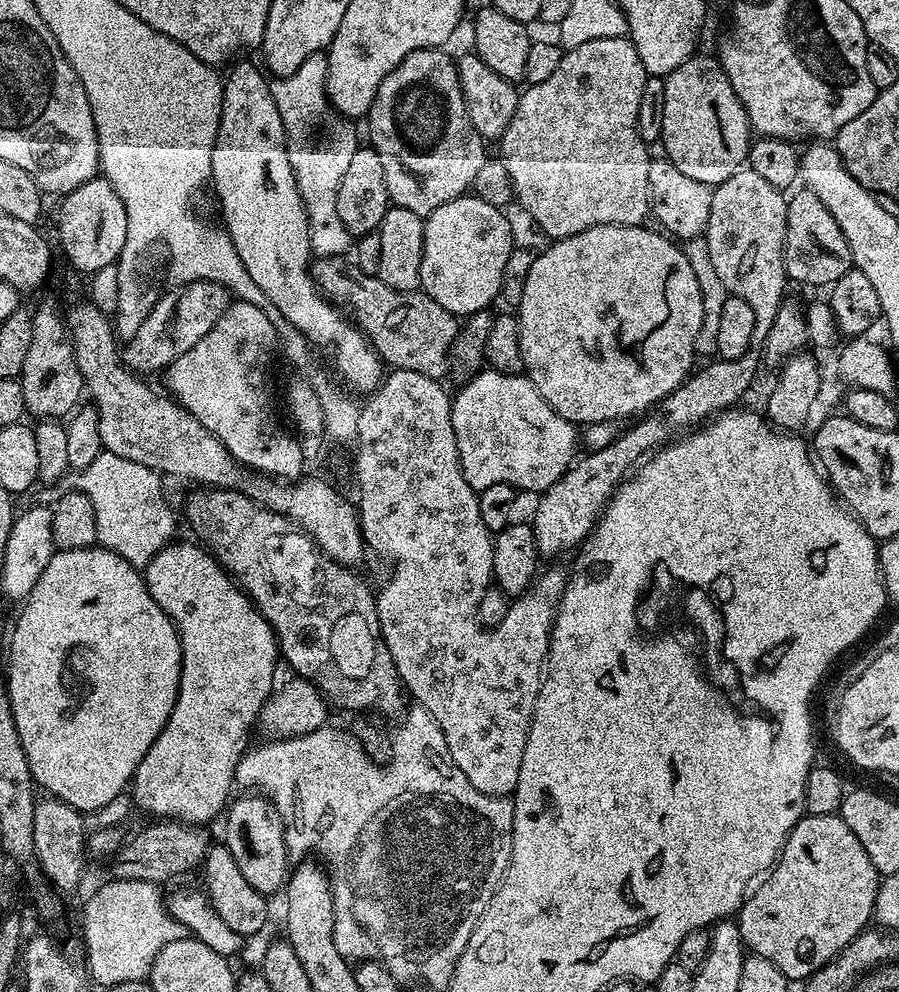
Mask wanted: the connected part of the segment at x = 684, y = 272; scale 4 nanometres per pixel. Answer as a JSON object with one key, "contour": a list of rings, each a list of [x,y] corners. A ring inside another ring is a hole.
{"contour":[[[613,224],[594,226],[590,230],[582,230],[582,234],[553,240],[547,246],[549,248],[544,253],[541,251],[537,255],[534,266],[530,266],[530,274],[526,274],[526,286],[522,286],[522,298],[518,305],[524,372],[538,390],[538,394],[542,394],[549,406],[558,414],[562,414],[562,418],[577,426],[607,420],[620,422],[623,421],[623,416],[634,418],[659,405],[676,387],[688,379],[694,368],[692,359],[696,360],[698,356],[695,339],[702,327],[703,298],[698,278],[687,260],[685,249],[675,239],[652,232],[648,226],[627,228]]]}

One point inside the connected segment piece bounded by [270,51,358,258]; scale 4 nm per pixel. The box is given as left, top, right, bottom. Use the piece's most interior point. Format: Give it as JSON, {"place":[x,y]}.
{"place":[302,98]}

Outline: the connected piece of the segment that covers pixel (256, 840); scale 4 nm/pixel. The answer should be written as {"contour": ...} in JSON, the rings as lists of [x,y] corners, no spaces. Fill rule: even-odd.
{"contour":[[[240,794],[227,805],[226,817],[228,821],[224,824],[224,836],[222,842],[230,850],[238,870],[242,870],[242,878],[254,886],[266,898],[272,898],[276,891],[283,889],[288,883],[290,875],[290,857],[286,846],[286,834],[284,833],[284,819],[278,814],[278,810],[266,797],[259,794]]]}

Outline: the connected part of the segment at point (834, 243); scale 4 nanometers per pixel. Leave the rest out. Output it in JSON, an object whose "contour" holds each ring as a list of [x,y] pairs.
{"contour":[[[801,187],[799,191],[793,191],[793,196],[787,197],[784,272],[793,285],[813,284],[816,288],[823,284],[831,286],[838,278],[842,278],[842,274],[854,267],[850,246],[838,222],[834,222],[834,214],[830,214],[830,210],[822,206],[818,194],[806,187]]]}

